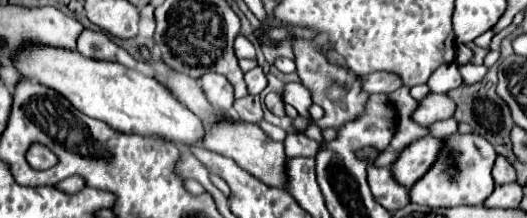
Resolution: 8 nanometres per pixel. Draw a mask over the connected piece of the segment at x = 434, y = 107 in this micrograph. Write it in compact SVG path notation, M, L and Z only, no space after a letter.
M429 93L419 109L413 113L413 119L419 125L431 125L435 121L443 121L443 119L451 119L455 115L455 101L449 95L437 95L437 93Z

